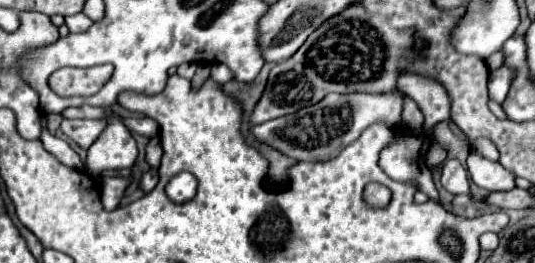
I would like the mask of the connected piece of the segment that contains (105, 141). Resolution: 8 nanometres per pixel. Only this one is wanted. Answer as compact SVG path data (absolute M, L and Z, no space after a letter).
M110 120L100 138L90 146L86 158L86 170L98 176L102 170L122 170L132 168L138 156L136 142L132 134L124 128L120 120Z

